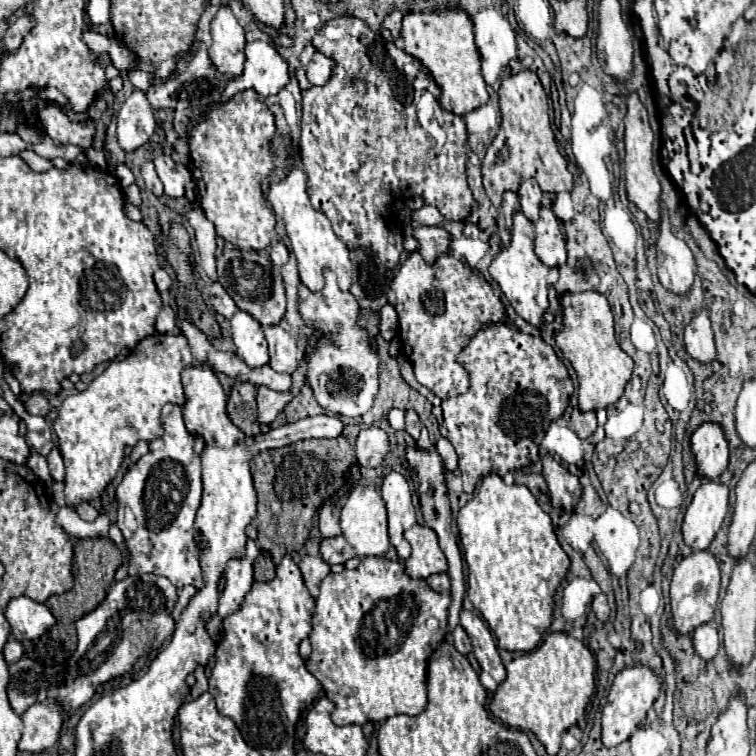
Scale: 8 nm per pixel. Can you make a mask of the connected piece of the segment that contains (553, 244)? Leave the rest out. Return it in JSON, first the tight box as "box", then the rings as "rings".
{"box":[536,208,566,268],"rings":[[[542,208],[540,220],[536,222],[536,256],[548,268],[558,268],[566,262],[566,240],[562,224],[550,208]]]}

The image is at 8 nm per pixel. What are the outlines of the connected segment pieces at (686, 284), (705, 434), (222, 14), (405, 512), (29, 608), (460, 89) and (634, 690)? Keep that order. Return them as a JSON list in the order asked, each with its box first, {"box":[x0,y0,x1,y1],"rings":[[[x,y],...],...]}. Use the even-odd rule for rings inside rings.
[{"box":[656,204,696,294],"rings":[[[660,204],[656,258],[658,258],[658,278],[662,286],[676,294],[688,292],[696,274],[694,256],[688,244],[672,234],[668,210],[664,204]]]},{"box":[692,422,728,478],"rings":[[[702,422],[692,434],[692,452],[704,478],[718,478],[728,466],[728,440],[718,422]]]},{"box":[210,6,244,78],"rings":[[[222,6],[210,24],[212,46],[210,60],[226,78],[236,78],[244,72],[244,30],[228,6]]]},{"box":[382,472,416,560],"rings":[[[390,472],[382,482],[382,498],[388,508],[388,532],[390,542],[400,560],[410,558],[410,544],[404,540],[404,530],[416,524],[416,512],[412,506],[412,492],[406,478],[398,472]]]},{"box":[4,596,56,642],"rings":[[[26,596],[10,600],[4,614],[6,620],[10,622],[12,636],[18,642],[40,638],[56,622],[46,604],[38,604]]]},{"box":[402,10,488,116],"rings":[[[448,10],[446,14],[438,12],[422,12],[422,14],[406,14],[402,22],[402,38],[404,50],[422,60],[436,84],[442,90],[440,104],[448,112],[458,116],[466,116],[472,110],[484,106],[488,102],[486,82],[480,70],[480,54],[474,46],[474,30],[468,14],[460,14],[458,10]]]},{"box":[602,664,660,748],"rings":[[[634,664],[630,668],[624,668],[616,674],[610,692],[608,692],[608,704],[602,712],[602,742],[612,748],[632,736],[632,732],[638,728],[638,724],[644,722],[646,712],[652,708],[656,698],[660,696],[660,678],[656,672],[648,666]]]}]

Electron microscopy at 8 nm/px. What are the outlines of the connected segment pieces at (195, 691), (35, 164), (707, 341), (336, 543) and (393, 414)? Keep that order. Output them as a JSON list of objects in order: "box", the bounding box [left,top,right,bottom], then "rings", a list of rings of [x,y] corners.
[{"box":[190,666,208,698],"rings":[[[196,666],[194,676],[196,676],[196,684],[192,686],[190,694],[192,694],[192,698],[198,698],[198,696],[202,696],[202,694],[208,690],[208,678],[206,678],[206,674],[204,674],[204,668],[202,668],[202,666]]]},{"box":[20,150,54,172],"rings":[[[30,150],[20,152],[20,156],[22,156],[22,158],[26,160],[26,164],[28,164],[32,170],[36,170],[36,172],[48,172],[48,170],[52,170],[52,168],[54,168],[52,160],[40,158],[38,154],[34,154],[34,152],[30,152]]]},{"box":[684,306,716,362],"rings":[[[706,306],[700,312],[696,312],[692,320],[686,324],[684,342],[686,342],[686,352],[692,358],[700,362],[712,362],[716,358],[714,336],[712,336],[712,326]]]},{"box":[320,536,354,564],"rings":[[[334,536],[330,540],[322,540],[320,544],[320,554],[328,564],[344,564],[346,560],[354,558],[354,548],[346,542],[344,536]]]},{"box":[388,408,404,430],"rings":[[[392,408],[392,410],[388,412],[388,422],[390,422],[390,426],[392,426],[394,430],[404,430],[404,410]]]}]

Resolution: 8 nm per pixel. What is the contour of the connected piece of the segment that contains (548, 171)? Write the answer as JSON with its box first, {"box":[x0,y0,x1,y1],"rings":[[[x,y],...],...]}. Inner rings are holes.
{"box":[482,70,574,208],"rings":[[[524,70],[502,80],[500,112],[500,130],[488,146],[482,162],[484,190],[492,206],[500,208],[502,194],[508,190],[518,192],[520,184],[528,178],[534,178],[540,184],[542,192],[570,192],[574,186],[574,176],[568,170],[568,160],[558,150],[548,116],[548,96],[534,72]]]}

